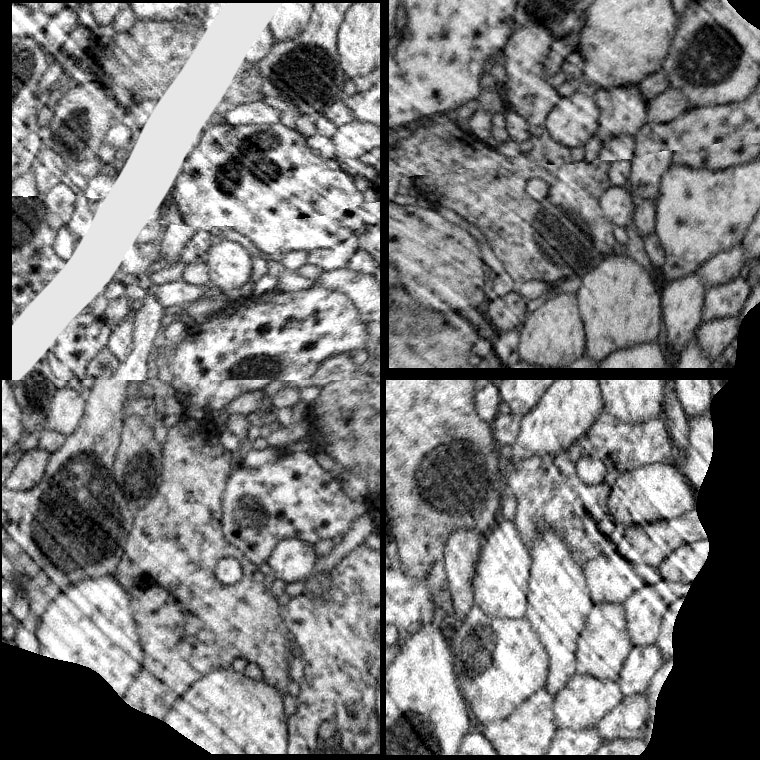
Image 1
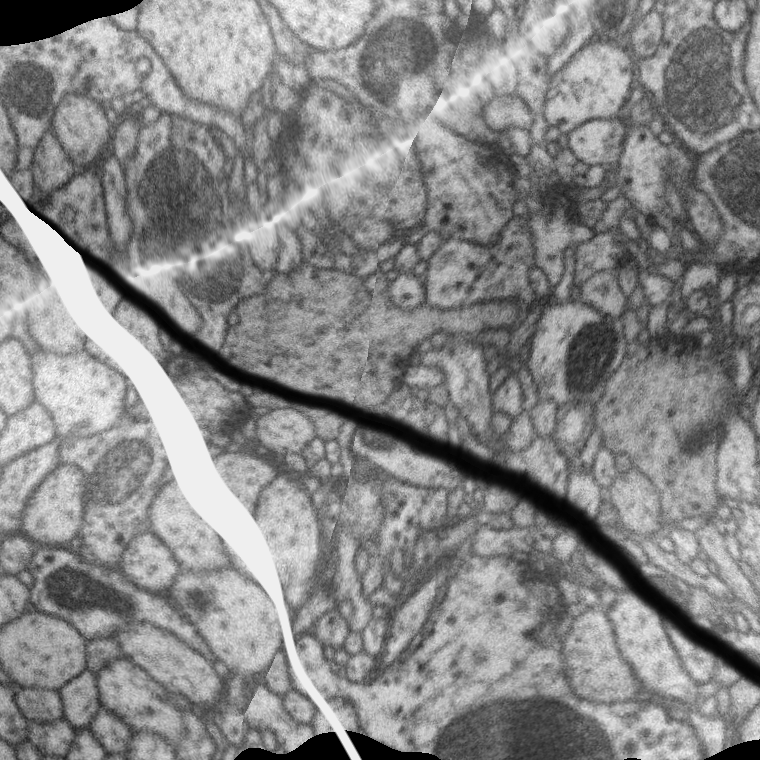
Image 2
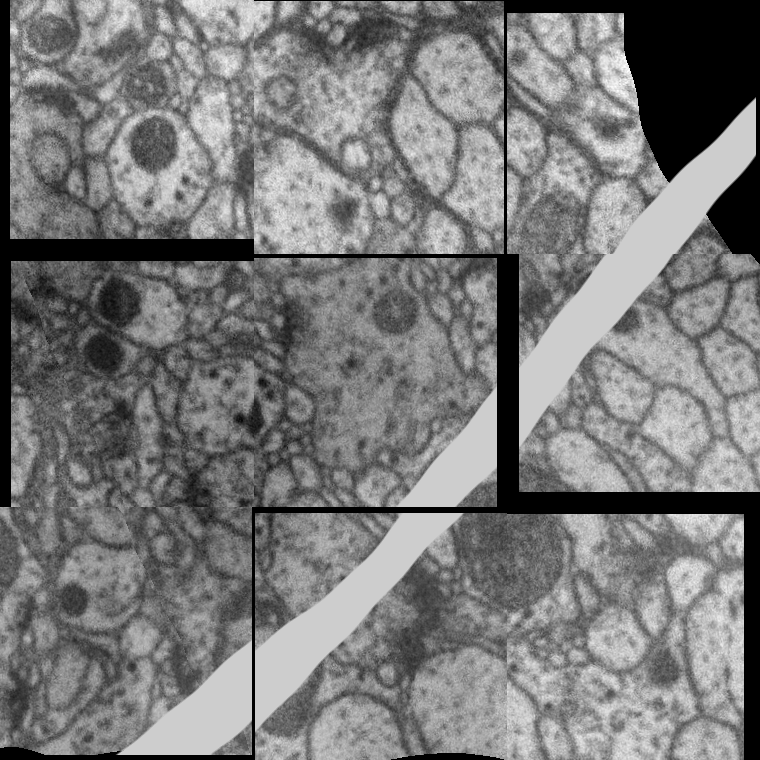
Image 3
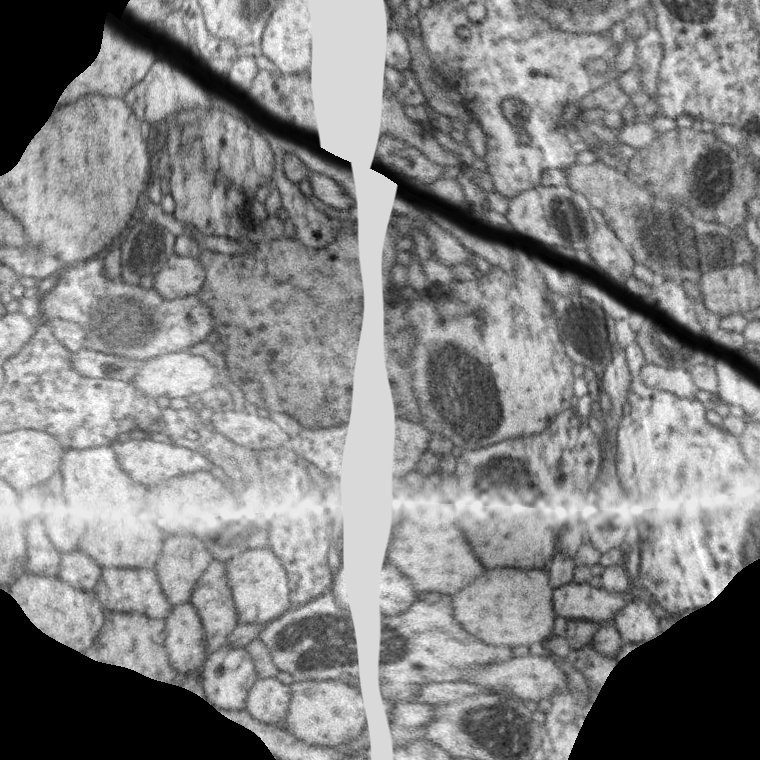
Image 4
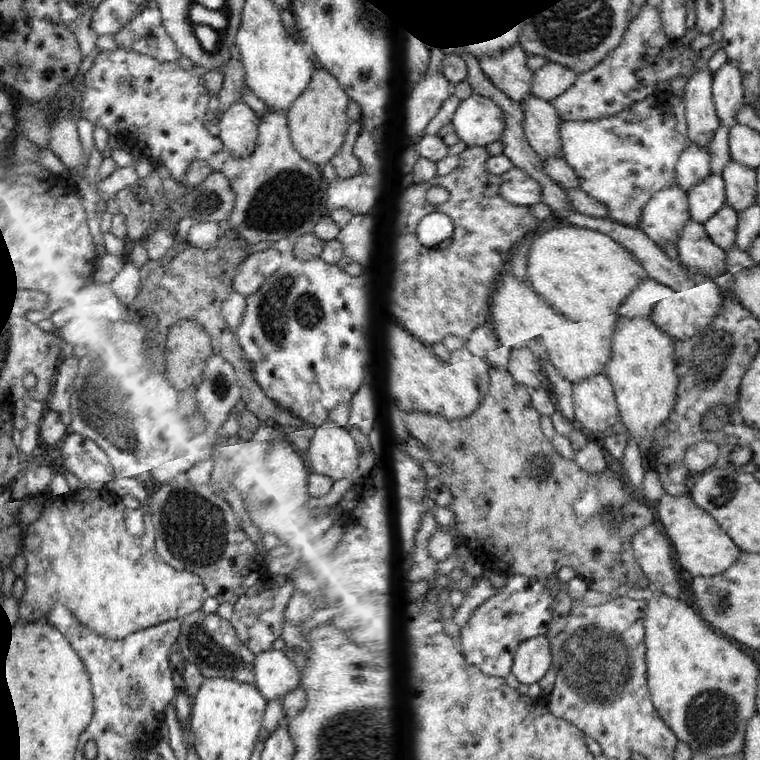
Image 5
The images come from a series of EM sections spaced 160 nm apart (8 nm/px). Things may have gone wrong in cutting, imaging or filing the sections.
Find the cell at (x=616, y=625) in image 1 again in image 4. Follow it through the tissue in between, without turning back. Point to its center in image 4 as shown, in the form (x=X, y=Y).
(x=109, y=534)

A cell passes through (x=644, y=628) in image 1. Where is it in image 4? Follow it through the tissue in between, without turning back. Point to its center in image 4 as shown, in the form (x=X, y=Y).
(x=136, y=590)

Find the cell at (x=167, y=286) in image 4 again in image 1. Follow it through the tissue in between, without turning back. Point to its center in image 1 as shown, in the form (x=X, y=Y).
(x=292, y=561)

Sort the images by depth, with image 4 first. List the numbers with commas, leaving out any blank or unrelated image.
4, 2, 3, 5, 1

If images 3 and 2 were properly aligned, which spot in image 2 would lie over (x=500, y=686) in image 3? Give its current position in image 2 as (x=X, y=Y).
(x=189, y=46)

